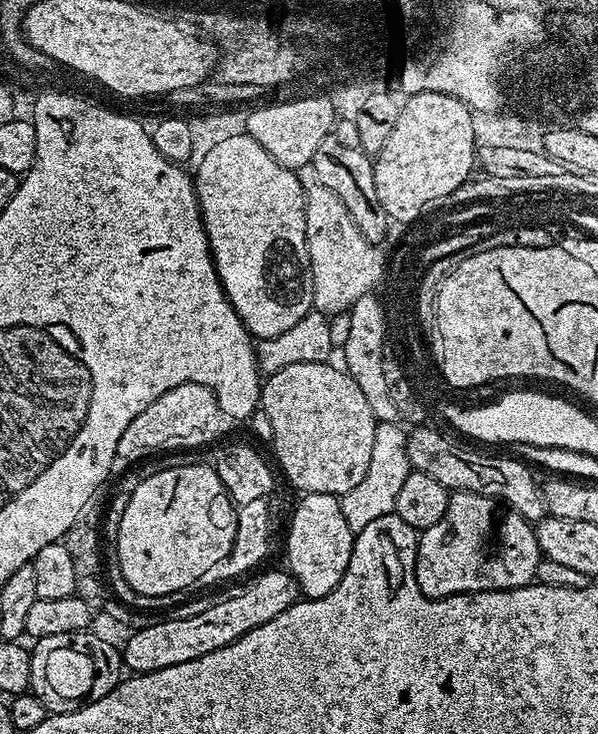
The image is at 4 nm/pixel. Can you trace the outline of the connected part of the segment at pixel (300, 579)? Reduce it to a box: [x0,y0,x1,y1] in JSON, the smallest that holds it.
[286,493,355,599]

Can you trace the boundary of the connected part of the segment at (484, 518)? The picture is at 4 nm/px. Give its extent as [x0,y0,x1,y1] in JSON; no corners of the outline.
[414,492,541,600]

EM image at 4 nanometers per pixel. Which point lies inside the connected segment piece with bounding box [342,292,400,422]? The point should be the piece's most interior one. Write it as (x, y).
(363, 352)

